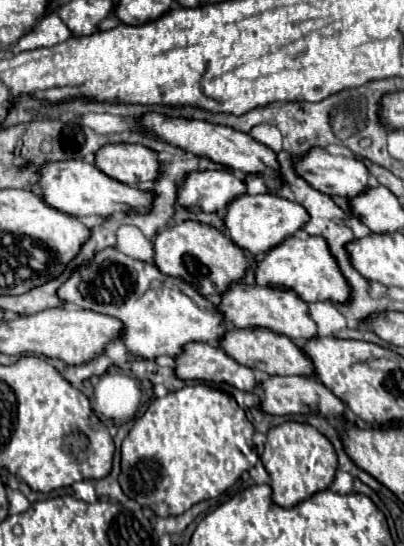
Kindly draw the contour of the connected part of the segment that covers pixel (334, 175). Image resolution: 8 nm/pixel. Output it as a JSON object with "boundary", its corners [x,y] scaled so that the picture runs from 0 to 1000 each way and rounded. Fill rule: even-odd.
{"boundary":[[[770,271],[730,297],[730,311],[775,344],[819,359],[879,363],[913,344],[913,311],[889,289],[824,286],[800,271]]]}

